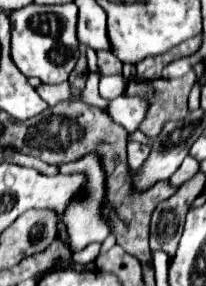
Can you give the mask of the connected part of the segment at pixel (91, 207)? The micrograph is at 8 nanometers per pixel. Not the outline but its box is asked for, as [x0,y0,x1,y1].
[58,151,110,251]

